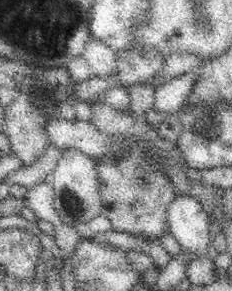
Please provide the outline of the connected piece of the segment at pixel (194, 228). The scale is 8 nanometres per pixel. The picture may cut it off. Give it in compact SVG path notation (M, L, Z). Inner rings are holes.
M182 195L169 204L166 215L167 231L179 241L183 250L203 255L205 247L211 244L209 220L209 214L199 198Z

